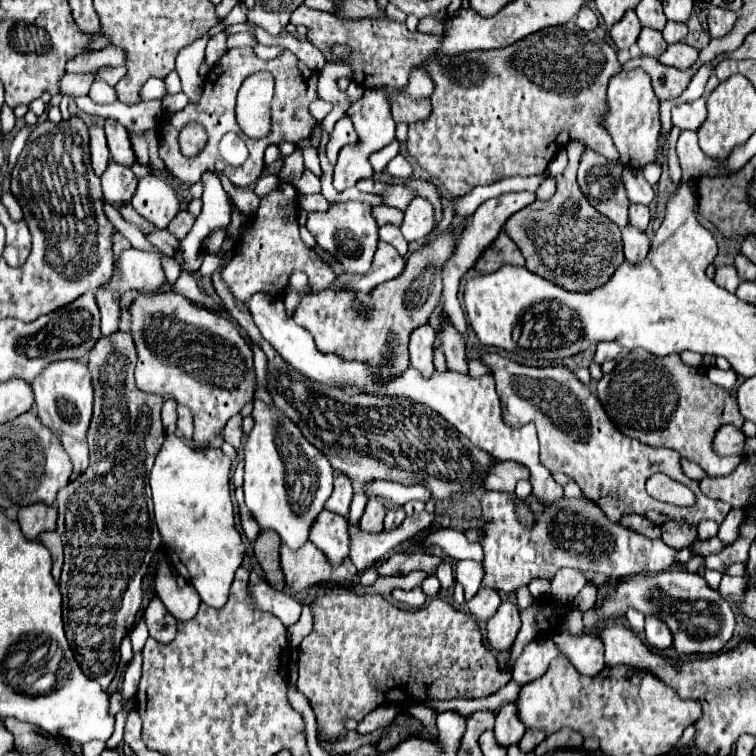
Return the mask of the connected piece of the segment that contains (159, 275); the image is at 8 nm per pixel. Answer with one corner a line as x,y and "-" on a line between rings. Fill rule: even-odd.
127,249
121,251
119,259
115,259
113,279
107,283
109,289
125,295
135,291
139,295
155,295
167,283
161,255
153,251

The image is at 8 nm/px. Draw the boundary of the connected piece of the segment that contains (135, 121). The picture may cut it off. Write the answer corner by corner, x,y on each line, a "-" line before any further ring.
87,95
85,97
67,97
73,101
81,111
89,115
101,115
101,117
111,117
119,121
127,131
133,133
143,133
147,129
155,129
162,119
162,101
141,101
137,105
125,105
125,103
109,103
109,105
99,105
93,103

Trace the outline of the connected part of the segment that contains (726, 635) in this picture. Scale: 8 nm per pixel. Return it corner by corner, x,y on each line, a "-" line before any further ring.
679,569
663,571
659,575
631,575
623,579
609,595
605,595
603,603
597,609
583,613
583,623
589,631
595,631
597,625
607,617
623,617
629,609
641,611
643,615
659,615
673,633
673,649
679,655
693,653
719,653
727,641
731,639
731,631
735,627
735,613
731,605
719,595
719,591
711,589
703,575
687,573

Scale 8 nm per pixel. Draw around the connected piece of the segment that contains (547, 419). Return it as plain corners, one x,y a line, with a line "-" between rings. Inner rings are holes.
483,355
481,361
493,371
497,381
505,423
515,429
533,423
539,437
541,463
549,471
561,471
571,477
585,497
597,503
611,521
619,521
623,515
643,515
655,525
667,521
697,525
703,519
723,523
725,515
733,509
729,503
705,497
699,489
699,481
683,475
677,451
647,447
619,433
597,395
567,367
525,367
501,355
-
657,471
687,485
697,495
697,503
693,507
675,507
651,499
645,491
645,483

